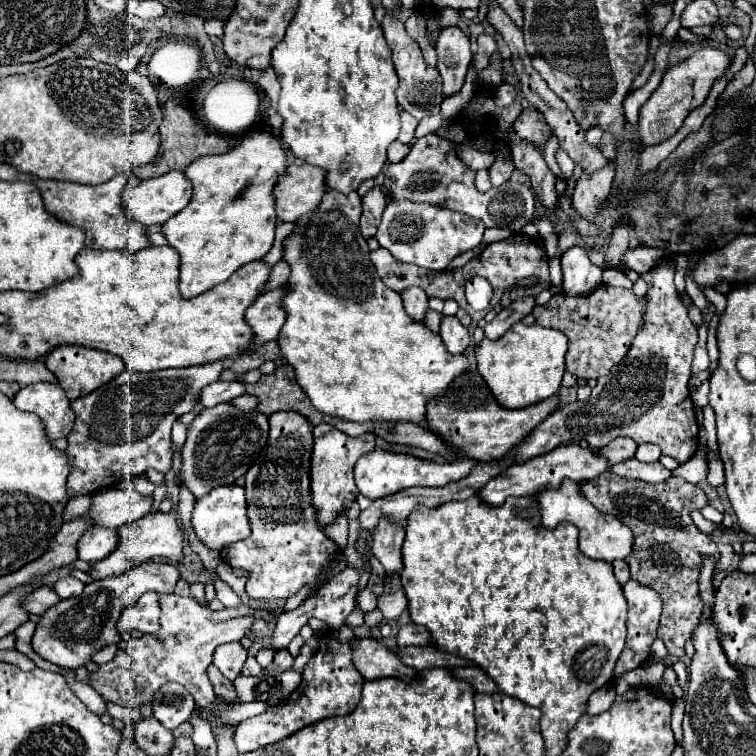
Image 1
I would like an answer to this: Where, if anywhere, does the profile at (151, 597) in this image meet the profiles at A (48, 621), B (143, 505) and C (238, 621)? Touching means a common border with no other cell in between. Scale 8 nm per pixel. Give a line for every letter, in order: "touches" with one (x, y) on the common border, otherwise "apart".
A: touches (129, 606)
B: apart
C: touches (160, 616)

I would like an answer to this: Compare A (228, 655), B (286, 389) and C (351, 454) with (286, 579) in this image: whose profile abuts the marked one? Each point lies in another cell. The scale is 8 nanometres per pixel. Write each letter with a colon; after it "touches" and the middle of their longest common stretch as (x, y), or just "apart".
A: apart
B: touches (306, 418)
C: touches (310, 481)

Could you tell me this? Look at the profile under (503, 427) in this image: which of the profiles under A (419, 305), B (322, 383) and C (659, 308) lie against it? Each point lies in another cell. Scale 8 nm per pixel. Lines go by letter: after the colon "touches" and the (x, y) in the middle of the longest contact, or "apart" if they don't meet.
A: apart
B: touches (449, 388)
C: touches (535, 427)

